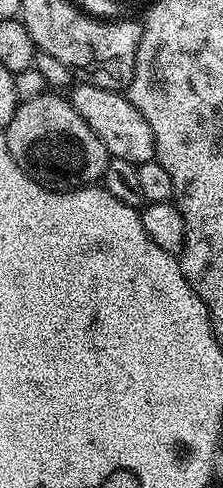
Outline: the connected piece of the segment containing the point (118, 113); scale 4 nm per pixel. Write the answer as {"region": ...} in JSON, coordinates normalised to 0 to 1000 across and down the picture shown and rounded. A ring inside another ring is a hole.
{"region":[[[350,168],[327,174],[305,203],[359,242],[377,242],[395,258],[413,258],[413,275],[430,275],[448,291],[466,291],[498,322],[556,324],[556,332],[610,338],[691,326],[682,258],[664,258],[664,250],[646,250],[646,234],[628,234],[628,225],[592,217],[578,195]]]}

